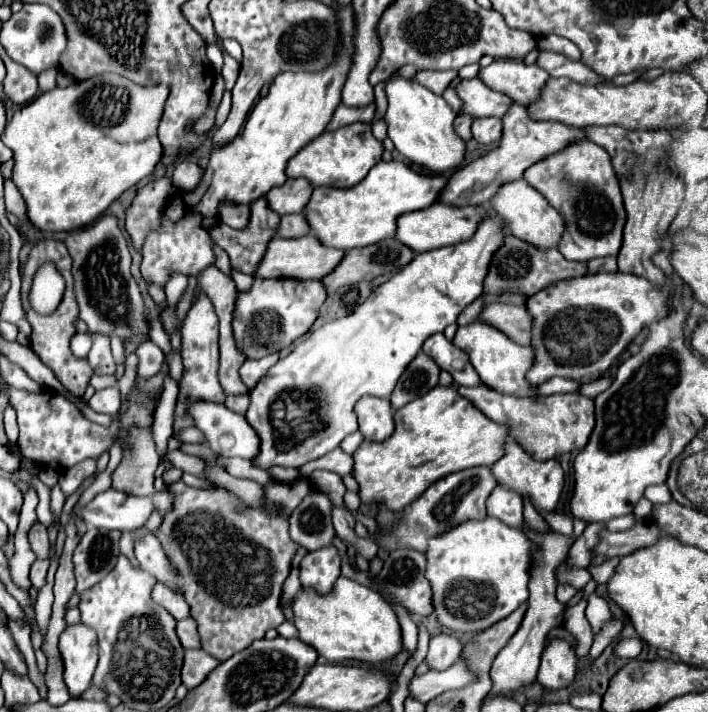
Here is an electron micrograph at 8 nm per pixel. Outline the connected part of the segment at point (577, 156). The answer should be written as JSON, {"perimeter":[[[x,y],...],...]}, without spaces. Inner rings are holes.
{"perimeter":[[[591,140],[573,142],[563,150],[529,166],[523,178],[529,186],[539,190],[549,200],[549,204],[565,218],[565,230],[575,244],[575,248],[567,246],[567,234],[561,238],[559,252],[567,260],[583,262],[591,258],[617,256],[623,242],[625,208],[617,174],[611,166],[611,156],[607,154],[607,150]]]}

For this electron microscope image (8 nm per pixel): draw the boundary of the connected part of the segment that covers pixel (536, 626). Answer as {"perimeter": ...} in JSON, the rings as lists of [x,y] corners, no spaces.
{"perimeter":[[[525,524],[521,528],[523,532],[527,532],[531,536],[531,540],[535,540],[535,544],[539,546],[539,550],[535,552],[535,568],[531,572],[531,598],[529,598],[529,608],[525,612],[525,618],[519,626],[519,630],[513,634],[513,638],[507,642],[507,646],[497,654],[493,666],[491,666],[491,696],[507,696],[519,688],[525,688],[529,684],[535,682],[537,678],[537,668],[539,668],[539,660],[545,648],[545,636],[547,630],[551,630],[551,626],[559,626],[559,622],[563,622],[563,610],[565,606],[559,604],[555,600],[555,568],[557,564],[567,556],[569,538],[563,538],[561,534],[549,532],[549,534],[533,534]]]}

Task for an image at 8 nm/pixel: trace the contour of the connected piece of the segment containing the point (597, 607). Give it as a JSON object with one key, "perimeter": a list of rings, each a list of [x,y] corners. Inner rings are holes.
{"perimeter":[[[597,592],[589,594],[585,614],[587,614],[589,624],[593,626],[593,632],[599,632],[601,626],[603,626],[603,622],[607,622],[611,618],[611,610],[609,610],[607,602],[603,602],[603,598]]]}

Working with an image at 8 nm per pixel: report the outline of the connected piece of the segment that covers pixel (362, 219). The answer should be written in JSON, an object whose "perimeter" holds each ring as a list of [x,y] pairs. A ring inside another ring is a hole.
{"perimeter":[[[381,160],[357,186],[345,190],[331,186],[315,188],[307,204],[307,224],[323,246],[339,250],[371,246],[395,234],[395,220],[401,214],[435,204],[445,182],[443,176],[423,176],[403,162]]]}

